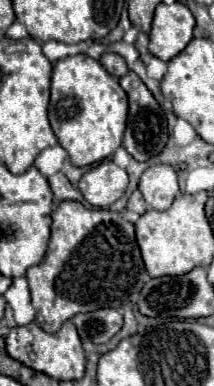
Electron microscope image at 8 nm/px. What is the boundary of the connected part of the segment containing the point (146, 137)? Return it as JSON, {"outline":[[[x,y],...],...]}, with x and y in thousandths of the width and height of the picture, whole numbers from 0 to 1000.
{"outline":[[[593,187],[593,197],[575,197],[556,207],[556,218],[603,249],[603,306],[593,306],[593,347],[584,347],[593,363],[575,358],[575,383],[584,383],[584,368],[593,368],[593,394],[631,415],[678,420],[678,415],[734,404],[771,383],[780,358],[790,358],[780,311],[771,311],[771,295],[762,295],[752,275],[715,254],[715,244],[687,233],[687,223],[659,212],[659,202],[631,187]]]}

